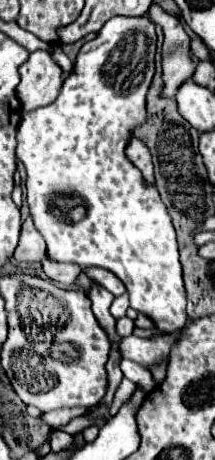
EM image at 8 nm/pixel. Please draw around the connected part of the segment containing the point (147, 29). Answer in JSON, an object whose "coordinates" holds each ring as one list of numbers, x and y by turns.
{"coordinates":[[111,18,95,40,83,44,75,70,65,76,59,98,49,106,23,114,17,128,17,156,27,170,27,202,35,226,47,242,49,258,73,262,81,268,107,268,125,284,133,310,149,316,159,332,175,334,187,324,175,228,155,184,145,186,141,172,125,156,133,128,145,120,145,96,155,74,155,42,155,24,151,20]]}

